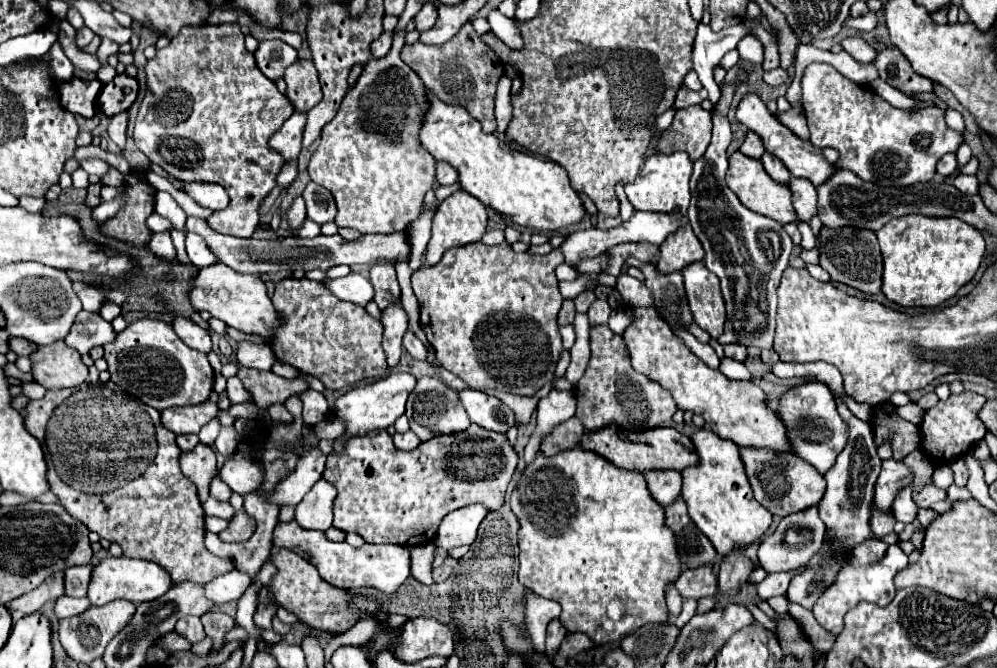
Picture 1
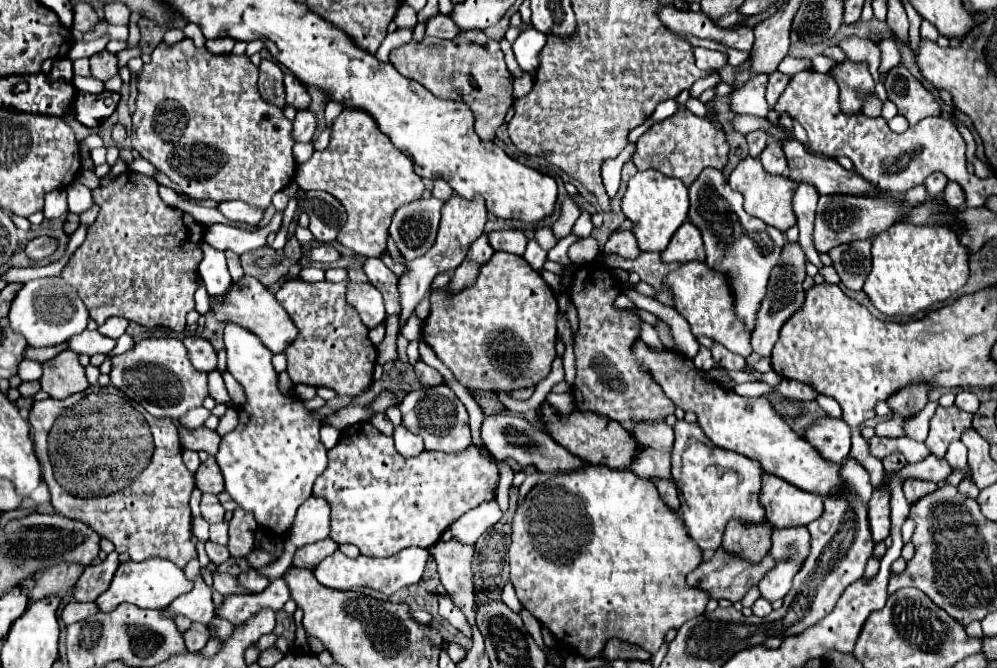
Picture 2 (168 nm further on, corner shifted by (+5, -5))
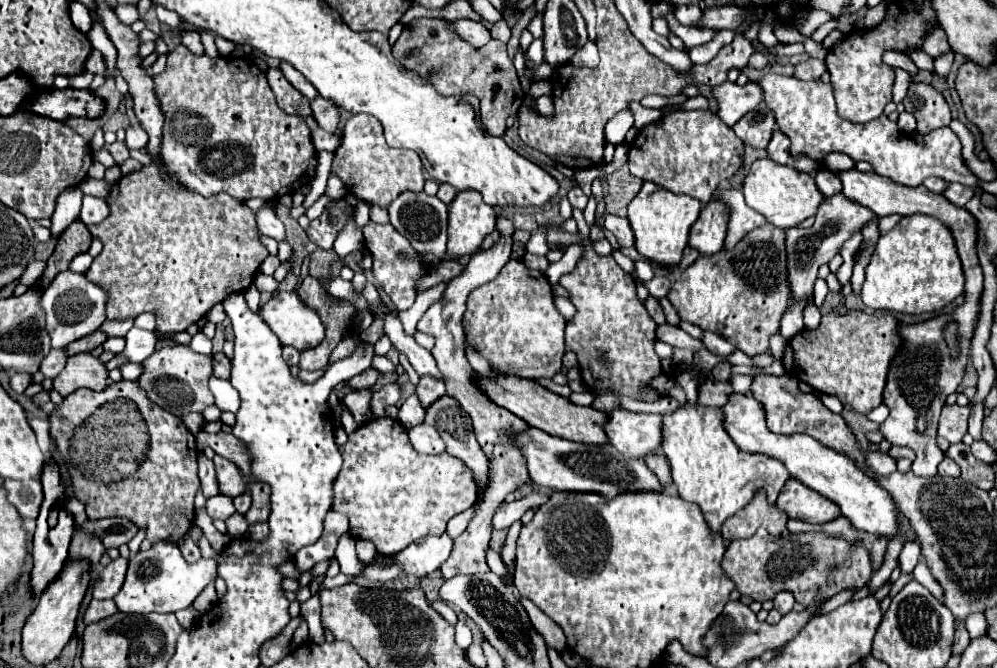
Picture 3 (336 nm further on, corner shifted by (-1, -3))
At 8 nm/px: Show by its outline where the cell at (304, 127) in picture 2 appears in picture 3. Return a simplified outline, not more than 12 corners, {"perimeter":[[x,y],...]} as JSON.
{"perimeter":[[318,96],[310,102],[314,120],[326,132],[338,126],[338,108]]}

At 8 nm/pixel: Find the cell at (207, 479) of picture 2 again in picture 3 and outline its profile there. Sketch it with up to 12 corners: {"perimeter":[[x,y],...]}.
{"perimeter":[[214,456],[218,488],[224,496],[246,490],[234,462]]}

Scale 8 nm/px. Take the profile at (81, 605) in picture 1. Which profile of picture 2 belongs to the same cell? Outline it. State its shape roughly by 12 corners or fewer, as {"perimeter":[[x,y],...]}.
{"perimeter":[[70,602],[62,610],[66,624],[80,622],[98,612],[94,602]]}

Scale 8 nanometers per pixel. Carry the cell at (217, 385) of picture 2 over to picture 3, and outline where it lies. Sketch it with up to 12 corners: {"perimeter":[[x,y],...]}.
{"perimeter":[[210,376],[220,410],[238,412],[240,396],[230,380]]}

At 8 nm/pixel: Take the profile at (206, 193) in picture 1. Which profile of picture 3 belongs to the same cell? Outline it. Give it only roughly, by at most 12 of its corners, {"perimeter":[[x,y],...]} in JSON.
{"perimeter":[[276,200],[254,212],[256,226],[276,242],[284,240],[284,224],[276,216]]}

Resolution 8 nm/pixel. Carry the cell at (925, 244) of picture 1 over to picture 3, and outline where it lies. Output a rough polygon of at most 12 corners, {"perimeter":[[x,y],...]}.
{"perimeter":[[904,216],[878,240],[862,302],[924,314],[962,292],[950,228]]}

